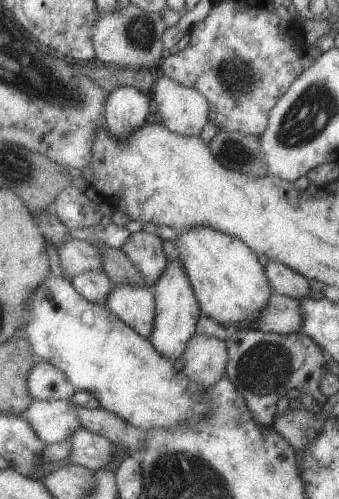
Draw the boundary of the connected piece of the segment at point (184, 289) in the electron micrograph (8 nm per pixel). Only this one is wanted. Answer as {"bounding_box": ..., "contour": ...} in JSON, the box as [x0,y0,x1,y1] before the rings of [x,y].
{"bounding_box":[148,254,201,359],"contour":[[[176,254],[169,256],[163,273],[152,286],[152,294],[155,299],[155,319],[153,319],[153,331],[148,341],[153,349],[163,355],[165,359],[177,359],[185,349],[185,344],[195,334],[195,323],[201,315],[199,303],[195,299],[193,289],[185,277],[185,271],[179,263]]]}

